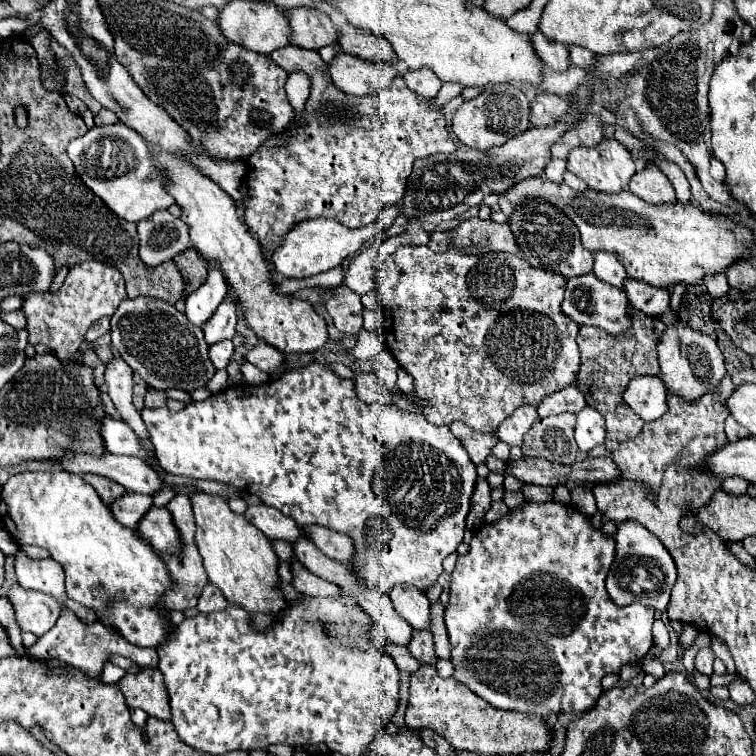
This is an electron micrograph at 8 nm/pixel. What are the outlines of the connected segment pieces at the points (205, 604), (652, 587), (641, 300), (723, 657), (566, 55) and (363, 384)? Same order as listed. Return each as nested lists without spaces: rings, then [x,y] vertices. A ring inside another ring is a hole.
[[[208,583],[208,585],[204,587],[200,599],[198,599],[198,607],[196,607],[196,609],[198,609],[200,613],[212,613],[212,611],[222,611],[222,609],[226,609],[226,607],[228,607],[228,601],[226,601],[226,597],[222,595],[222,591],[220,591],[216,585]]]
[[[636,521],[620,523],[614,537],[618,543],[618,555],[606,579],[606,591],[610,599],[618,607],[626,607],[632,603],[642,603],[648,607],[668,607],[670,591],[676,579],[676,563],[664,543]]]
[[[624,279],[624,291],[630,299],[630,305],[644,315],[656,317],[656,315],[664,315],[670,311],[670,291],[668,289],[658,289],[642,281]]]
[[[711,636],[711,649],[716,658],[720,659],[724,663],[728,674],[734,674],[737,672],[733,657],[728,647],[721,639]]]
[[[540,31],[532,37],[532,45],[538,51],[538,57],[552,69],[552,71],[566,71],[570,67],[570,51],[562,43],[554,43],[546,39]]]
[[[360,373],[356,377],[356,395],[364,403],[392,403],[392,393],[374,373]]]

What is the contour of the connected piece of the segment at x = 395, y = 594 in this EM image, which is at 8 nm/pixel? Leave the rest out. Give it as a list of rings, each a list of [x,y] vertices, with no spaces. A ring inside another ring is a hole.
[[[394,587],[390,591],[390,599],[396,611],[418,631],[424,631],[432,623],[430,615],[430,601],[426,593],[418,591],[416,587]]]

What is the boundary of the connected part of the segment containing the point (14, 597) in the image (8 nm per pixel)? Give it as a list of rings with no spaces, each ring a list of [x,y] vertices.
[[[18,583],[8,590],[7,596],[14,607],[16,623],[24,633],[48,633],[62,613],[62,607],[54,597],[40,591],[23,589]]]

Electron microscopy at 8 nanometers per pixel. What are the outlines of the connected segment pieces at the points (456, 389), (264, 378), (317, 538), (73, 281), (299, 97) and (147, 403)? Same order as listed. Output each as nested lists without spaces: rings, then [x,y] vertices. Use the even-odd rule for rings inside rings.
[[[420,245],[420,247],[402,247],[392,257],[378,263],[378,279],[380,279],[380,333],[382,333],[382,339],[392,351],[392,355],[398,359],[400,367],[414,377],[414,387],[416,387],[414,397],[430,401],[426,419],[432,425],[444,427],[452,421],[464,421],[468,427],[476,431],[494,435],[498,425],[506,417],[510,417],[514,409],[518,409],[520,405],[524,403],[538,405],[546,395],[576,381],[578,367],[580,367],[580,351],[578,351],[576,337],[578,337],[580,327],[562,311],[562,301],[564,301],[564,291],[566,291],[566,281],[568,281],[564,275],[558,275],[554,271],[534,269],[526,259],[518,255],[494,255],[494,253],[466,255],[454,249],[446,253],[434,253],[426,245]]]
[[[244,361],[244,363],[240,365],[240,373],[242,373],[242,377],[244,377],[244,383],[248,383],[248,385],[262,385],[262,383],[268,383],[268,381],[270,381],[268,373],[260,371],[258,367],[254,367],[254,365],[248,363],[248,361]]]
[[[308,525],[304,527],[304,533],[306,533],[306,539],[310,539],[326,557],[338,563],[346,563],[348,559],[352,559],[354,547],[352,547],[350,537],[330,531],[326,527],[320,527],[320,525]]]
[[[94,261],[72,267],[62,289],[56,295],[32,293],[32,295],[24,297],[20,311],[26,317],[28,345],[44,345],[62,363],[68,363],[68,361],[74,363],[74,361],[78,361],[78,349],[80,349],[90,325],[104,315],[112,315],[116,311],[116,307],[120,305],[120,301],[124,301],[124,299],[126,299],[124,279],[114,267],[106,267],[106,265],[94,263]]]
[[[296,71],[288,75],[286,80],[286,94],[295,112],[299,113],[309,97],[311,80],[307,74]]]
[[[152,389],[152,391],[146,393],[146,397],[144,397],[144,407],[148,407],[148,409],[160,409],[160,407],[164,407],[164,405],[166,405],[166,397],[160,395],[160,391]]]

